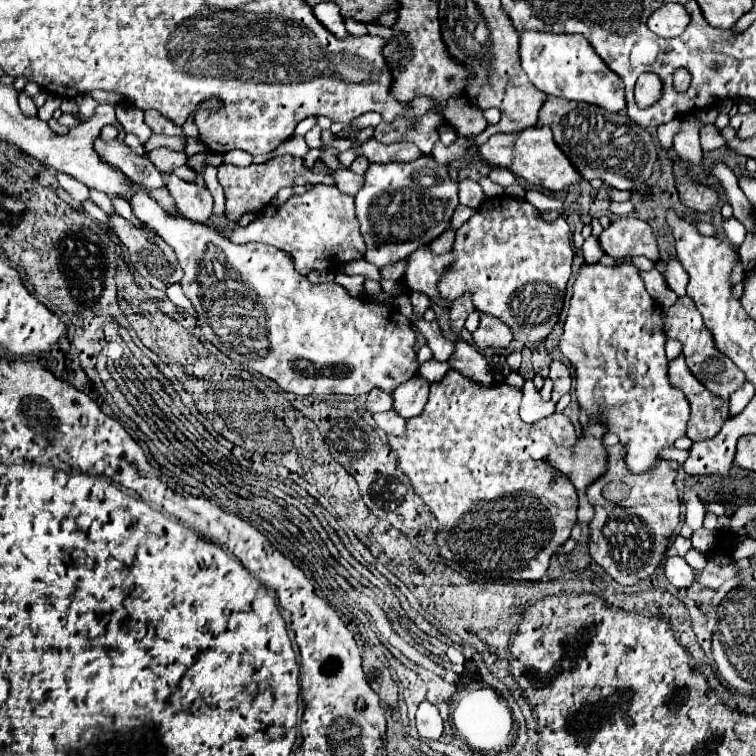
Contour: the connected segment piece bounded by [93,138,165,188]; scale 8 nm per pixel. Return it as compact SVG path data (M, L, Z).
M97 138L93 148L95 148L95 152L99 154L101 160L119 168L133 182L141 182L147 188L165 186L165 180L163 180L161 172L149 162L149 158L133 154L121 140L115 138L111 142L103 142L101 138Z

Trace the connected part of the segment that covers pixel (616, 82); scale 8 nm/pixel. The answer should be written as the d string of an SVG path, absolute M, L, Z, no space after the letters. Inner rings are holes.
M523 30L519 34L519 44L521 66L531 84L535 84L541 92L573 102L595 104L609 112L619 112L625 108L625 90L621 78L609 70L585 36Z

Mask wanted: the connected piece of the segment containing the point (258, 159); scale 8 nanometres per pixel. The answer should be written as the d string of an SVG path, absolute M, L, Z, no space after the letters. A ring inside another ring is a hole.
M293 136L281 143L274 151L264 155L257 155L254 157L254 164L262 164L276 156L282 156L286 153L293 156L303 158L310 151L306 145L305 139L302 136Z

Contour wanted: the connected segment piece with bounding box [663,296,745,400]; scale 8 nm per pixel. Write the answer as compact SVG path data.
M683 296L677 300L675 306L667 308L663 312L663 322L665 322L665 332L669 338L675 338L683 344L683 356L685 356L685 362L691 370L691 374L705 386L709 388L713 394L721 396L721 398L729 398L731 392L735 392L743 382L745 382L745 374L727 358L723 356L721 352L715 350L713 346L713 338L711 338L711 332L703 326L703 318L699 314L699 310L693 306L693 300Z

